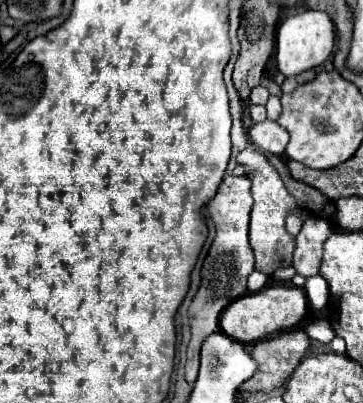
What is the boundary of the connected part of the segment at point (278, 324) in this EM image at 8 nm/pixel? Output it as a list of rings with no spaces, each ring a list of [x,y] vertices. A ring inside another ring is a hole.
[[[269,286],[255,294],[245,294],[233,304],[229,304],[221,316],[221,328],[229,338],[235,338],[239,342],[255,342],[277,330],[287,330],[297,326],[305,310],[307,310],[307,296],[301,288]]]

